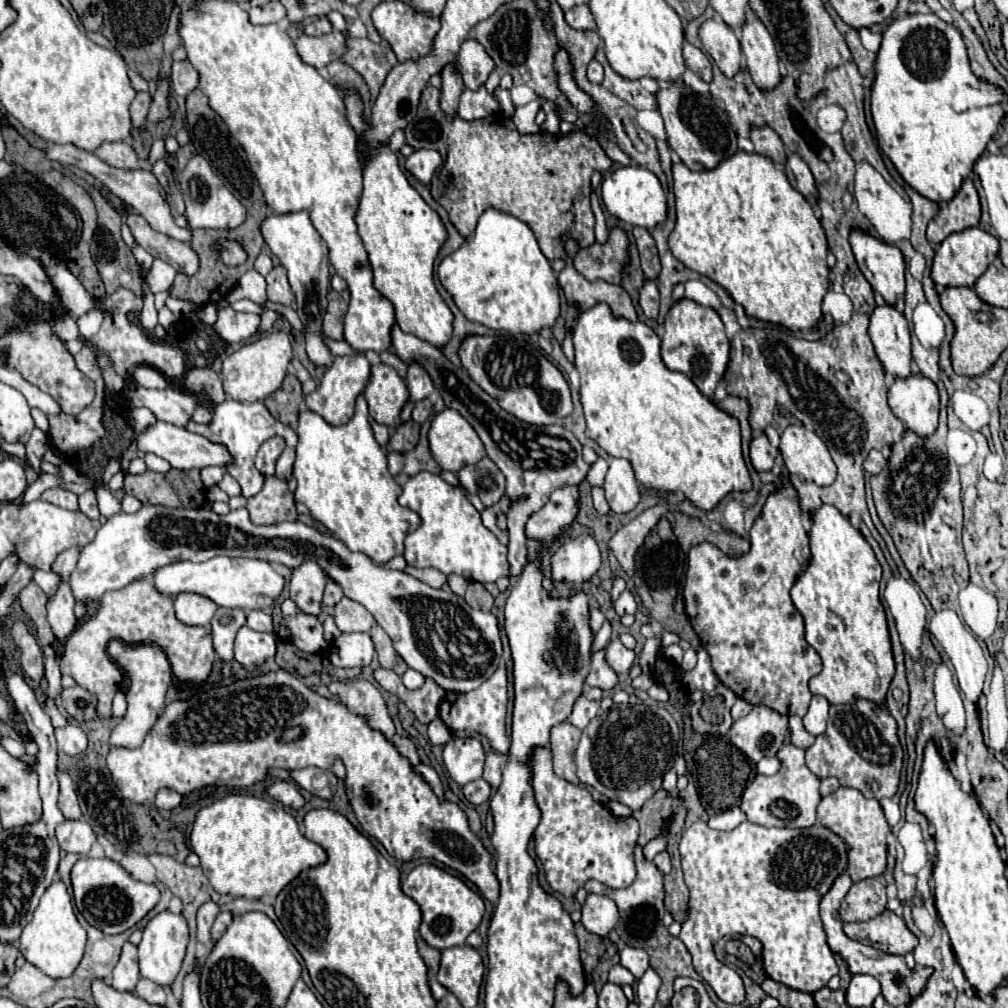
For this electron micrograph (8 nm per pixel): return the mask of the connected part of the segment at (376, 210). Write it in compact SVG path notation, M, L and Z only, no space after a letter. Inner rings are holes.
M341 89L345 103L345 117L355 129L359 143L363 145L365 165L363 165L363 191L359 197L359 207L355 213L355 223L359 237L363 239L365 251L373 269L375 289L387 297L395 307L395 321L403 333L411 333L435 347L441 347L451 337L453 315L447 303L439 297L433 267L441 245L447 241L447 231L439 215L423 201L423 197L411 187L405 173L399 169L397 155L387 143L379 147L369 147L365 141L365 131L369 131L369 121L363 115L363 99L355 89Z

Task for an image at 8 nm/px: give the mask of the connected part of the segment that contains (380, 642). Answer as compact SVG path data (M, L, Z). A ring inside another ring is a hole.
M375 625L371 629L371 639L375 643L375 651L377 651L377 657L379 657L379 663L383 669L391 669L391 671L397 671L397 673L403 673L407 669L405 661L399 657L399 653L395 651L389 635L379 627Z

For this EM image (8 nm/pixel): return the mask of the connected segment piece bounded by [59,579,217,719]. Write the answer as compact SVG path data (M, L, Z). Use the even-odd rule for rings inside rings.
M141 579L141 581L129 583L127 587L119 591L103 593L99 601L99 611L67 637L63 661L59 665L63 675L71 675L77 681L77 685L97 695L99 699L97 713L105 719L109 719L111 715L111 701L113 701L113 695L119 691L119 685L123 679L119 677L117 663L107 653L107 645L111 639L119 639L123 643L159 645L173 667L174 678L182 684L195 682L199 685L205 682L207 675L211 673L213 661L217 659L217 653L211 641L211 629L191 627L181 623L175 617L173 597L165 597L163 593L157 593L157 589L153 589L153 579Z

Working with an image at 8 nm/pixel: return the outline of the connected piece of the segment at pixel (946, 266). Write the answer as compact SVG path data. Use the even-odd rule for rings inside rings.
M969 227L965 231L951 233L935 251L931 279L943 287L973 287L977 277L985 273L985 269L997 259L997 255L999 255L999 239L979 227Z

